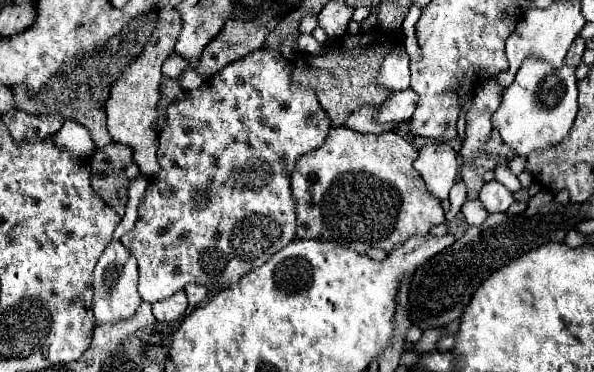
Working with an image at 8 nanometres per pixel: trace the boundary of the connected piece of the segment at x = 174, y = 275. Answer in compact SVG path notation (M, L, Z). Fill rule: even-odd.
M265 48L249 52L241 60L235 60L233 64L227 64L217 76L205 80L203 86L199 86L195 90L185 90L181 98L171 102L169 108L167 108L165 124L159 130L157 160L159 160L161 170L155 178L151 178L153 182L149 182L149 186L145 190L145 196L139 204L139 216L137 216L135 228L121 238L121 244L137 258L141 298L145 302L153 304L157 300L169 298L171 294L179 292L189 282L201 284L201 286L209 288L209 292L217 294L219 290L237 284L243 274L247 274L249 270L265 264L265 260L269 260L269 256L273 256L283 246L287 246L295 238L295 224L297 224L297 216L293 212L293 194L289 192L289 172L293 170L293 164L295 164L297 156L303 156L305 152L315 150L323 144L323 140L329 132L329 126L331 126L329 116L321 108L315 92L311 88L301 86L301 84L293 84L293 80L291 80L291 62L285 60L279 52L265 50Z

